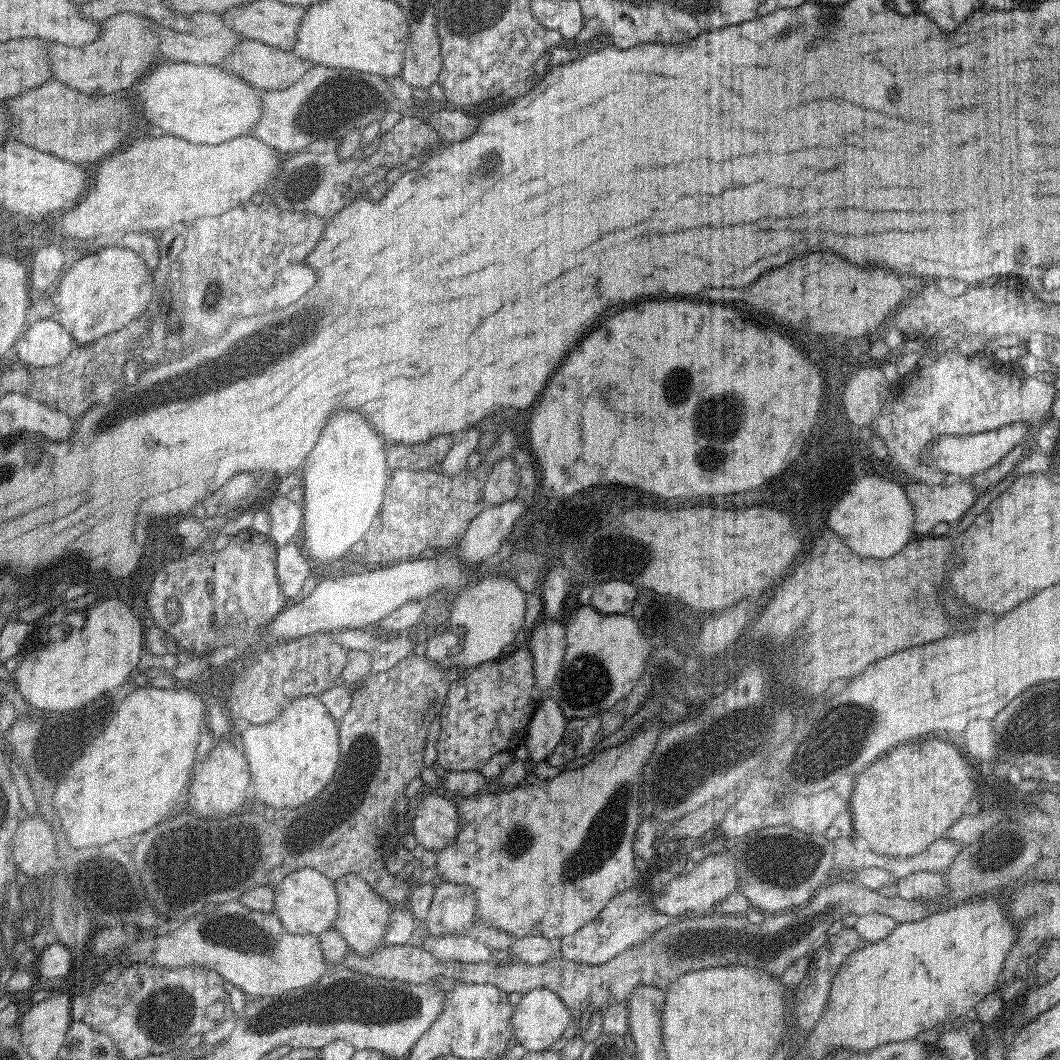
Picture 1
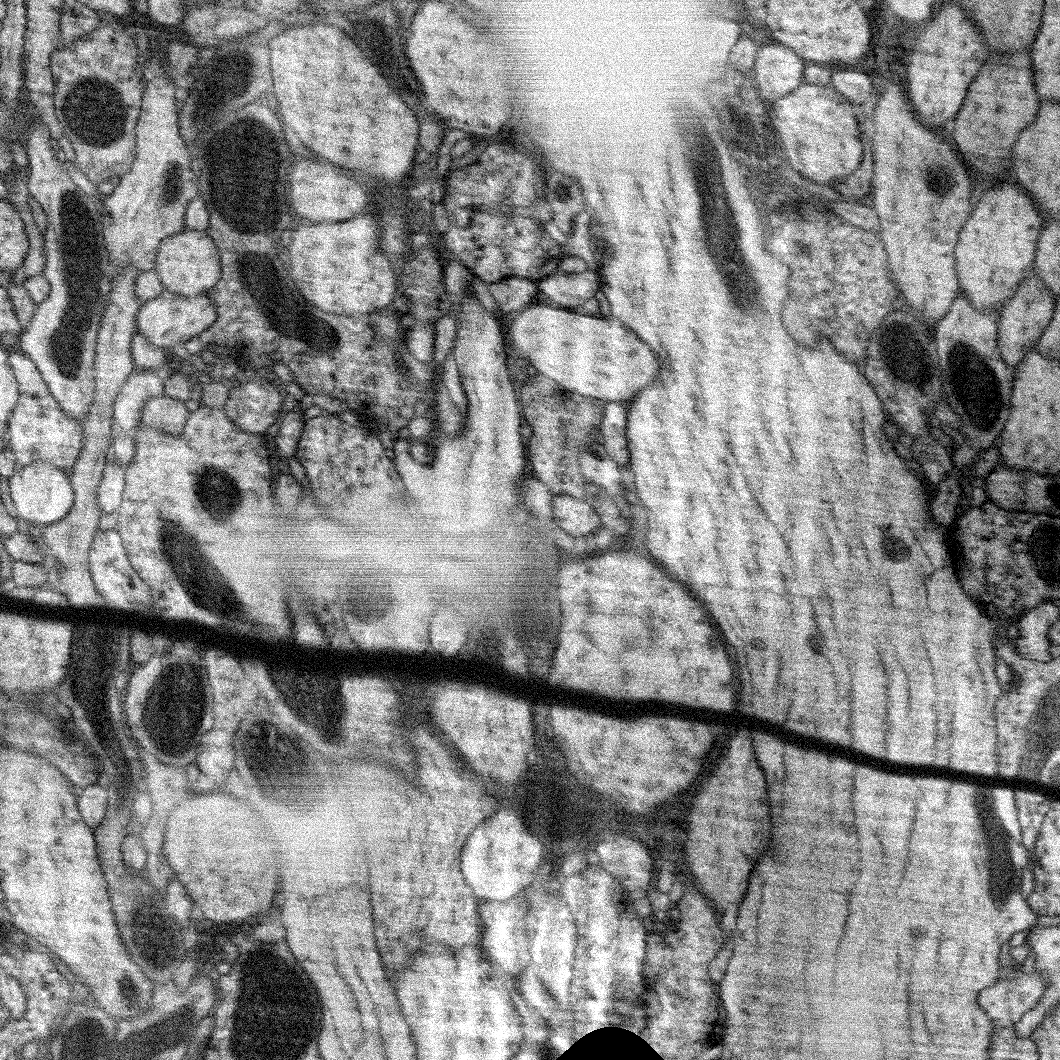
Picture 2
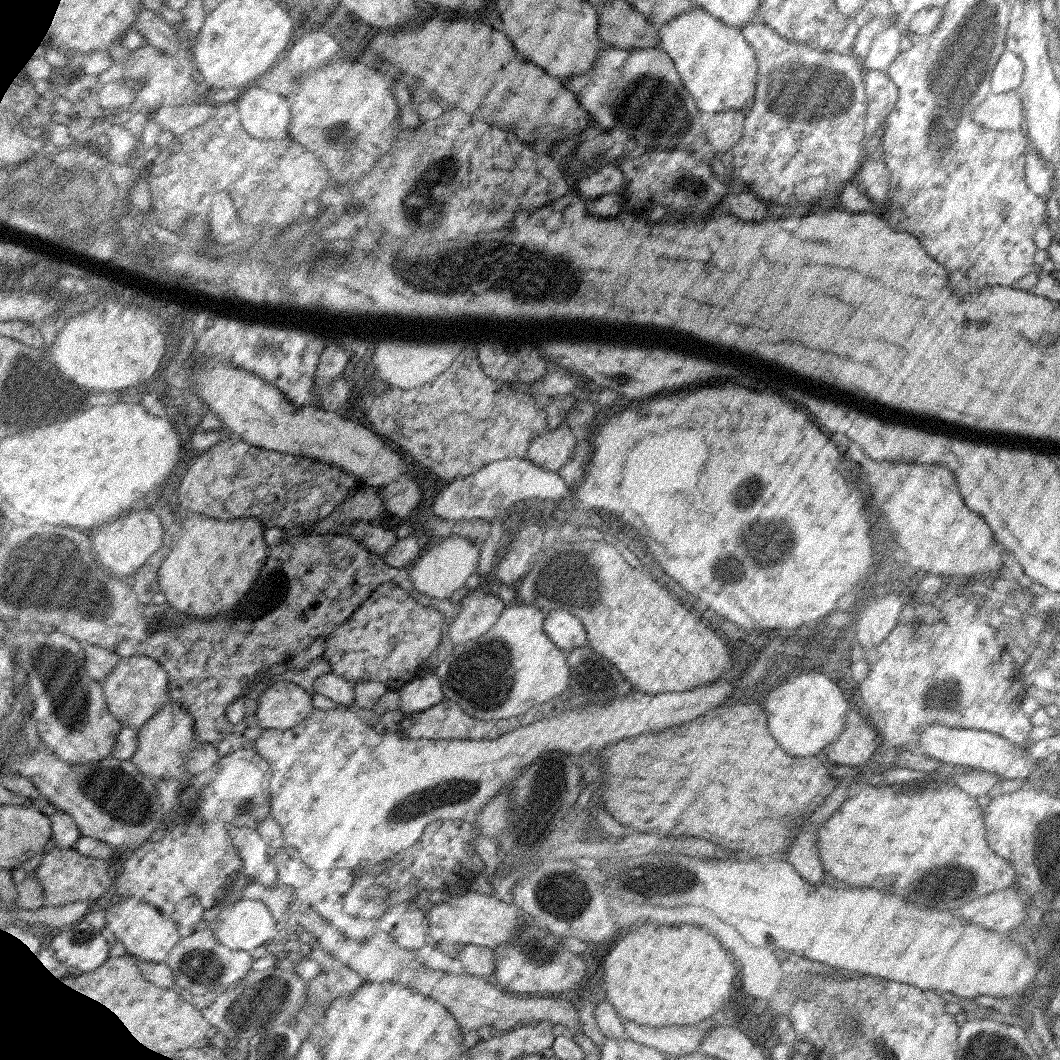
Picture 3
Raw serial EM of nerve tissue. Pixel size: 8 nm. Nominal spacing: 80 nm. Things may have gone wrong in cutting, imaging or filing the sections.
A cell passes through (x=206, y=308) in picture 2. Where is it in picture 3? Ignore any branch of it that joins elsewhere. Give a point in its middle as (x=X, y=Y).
(x=166, y=741)

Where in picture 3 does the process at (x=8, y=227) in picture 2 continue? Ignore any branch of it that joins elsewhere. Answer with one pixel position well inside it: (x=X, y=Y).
(x=7, y=836)

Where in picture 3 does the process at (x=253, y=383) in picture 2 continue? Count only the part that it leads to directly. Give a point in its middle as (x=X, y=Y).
(x=282, y=705)

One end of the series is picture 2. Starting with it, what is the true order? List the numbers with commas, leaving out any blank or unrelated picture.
2, 1, 3

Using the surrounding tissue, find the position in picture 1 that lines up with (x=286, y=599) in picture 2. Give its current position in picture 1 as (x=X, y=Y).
(x=600, y=762)

